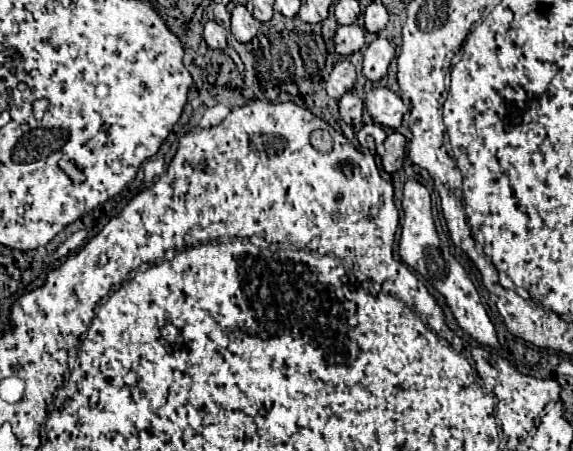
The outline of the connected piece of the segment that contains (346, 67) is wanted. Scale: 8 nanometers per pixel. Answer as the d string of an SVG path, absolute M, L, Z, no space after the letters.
M342 60L330 72L330 78L326 80L326 92L332 98L340 100L344 92L350 92L354 88L354 82L356 82L356 70L354 70L352 62Z

